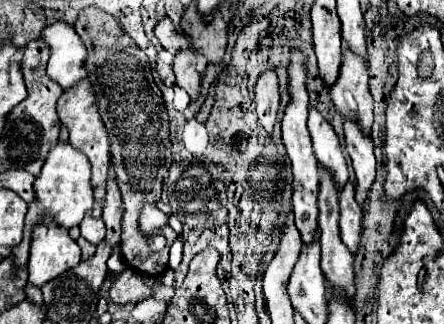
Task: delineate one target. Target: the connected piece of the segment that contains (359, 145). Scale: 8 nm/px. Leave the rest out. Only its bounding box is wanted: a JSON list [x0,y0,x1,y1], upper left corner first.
[345,120,375,210]

